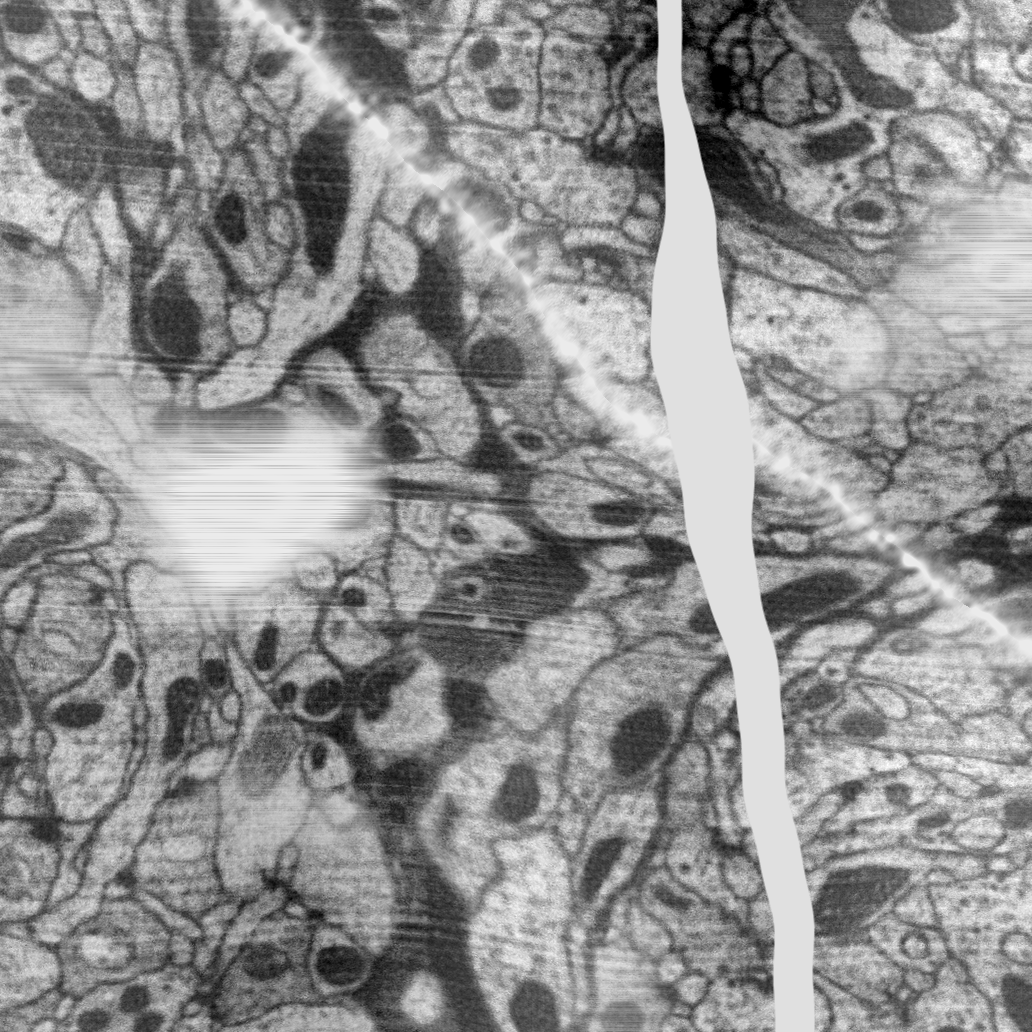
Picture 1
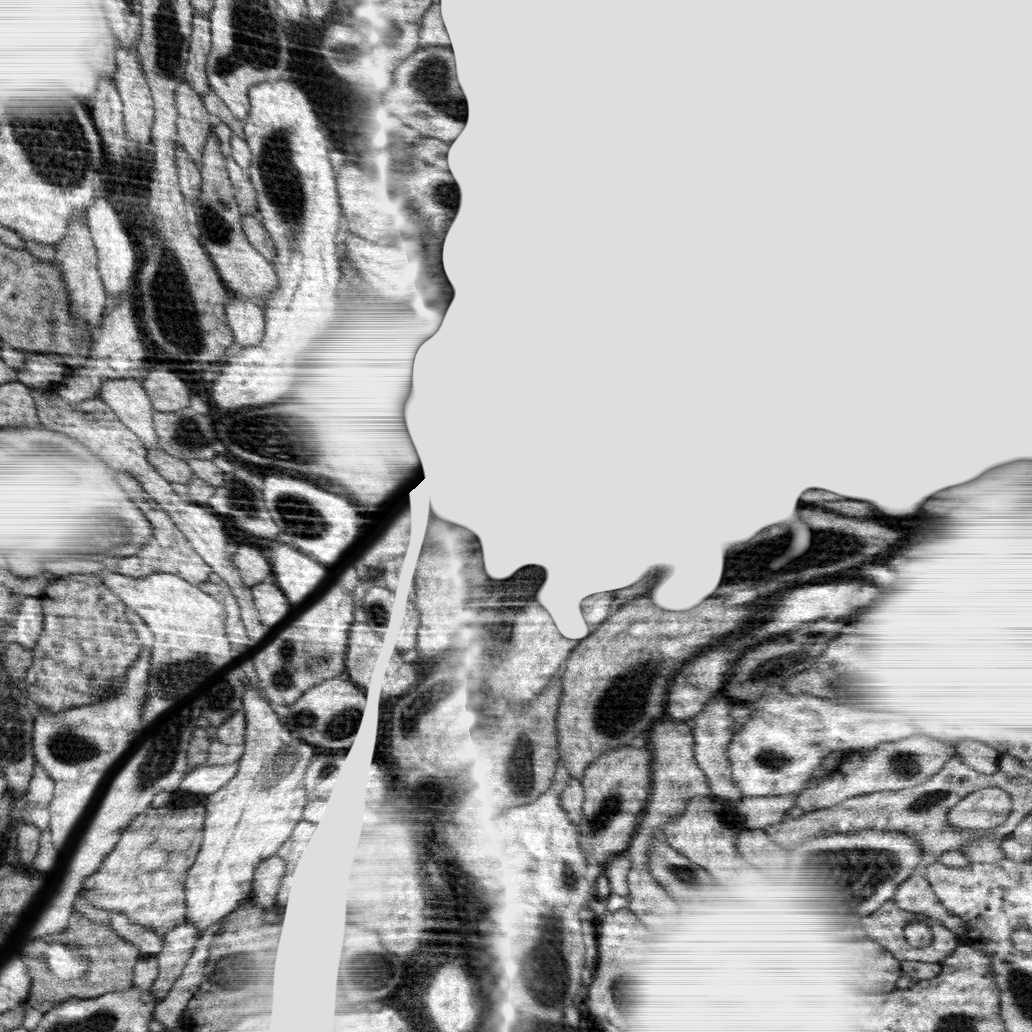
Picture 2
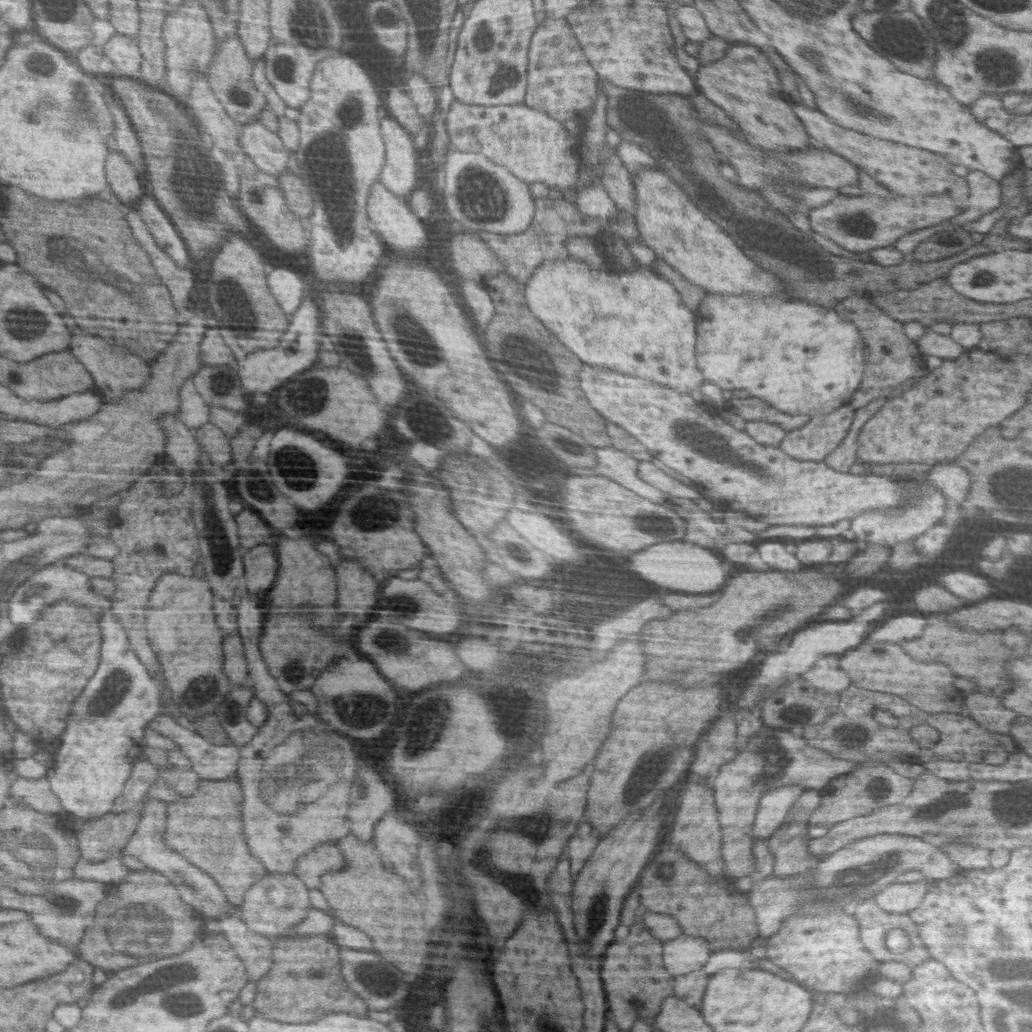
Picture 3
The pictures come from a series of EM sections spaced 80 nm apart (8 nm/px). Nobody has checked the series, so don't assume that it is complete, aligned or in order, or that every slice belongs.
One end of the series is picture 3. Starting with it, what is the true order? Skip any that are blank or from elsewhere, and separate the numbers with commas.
3, 1, 2

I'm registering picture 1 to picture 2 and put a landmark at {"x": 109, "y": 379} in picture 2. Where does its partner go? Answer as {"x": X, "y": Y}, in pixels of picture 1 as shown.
{"x": 96, "y": 375}

